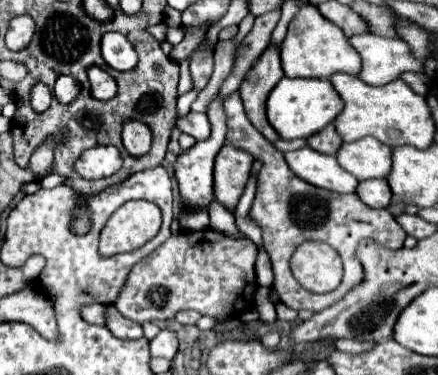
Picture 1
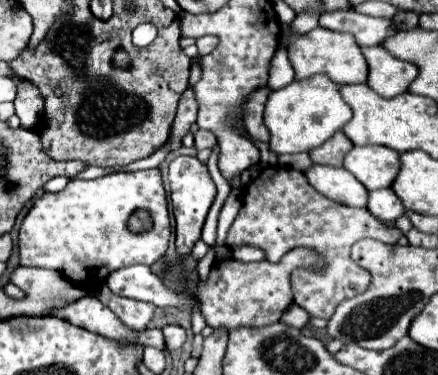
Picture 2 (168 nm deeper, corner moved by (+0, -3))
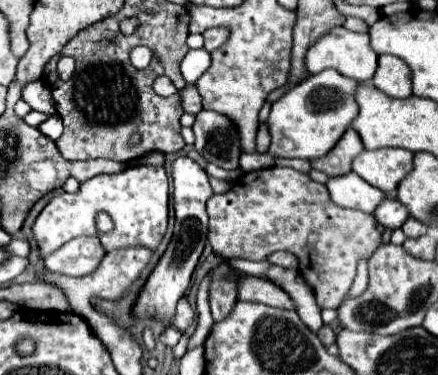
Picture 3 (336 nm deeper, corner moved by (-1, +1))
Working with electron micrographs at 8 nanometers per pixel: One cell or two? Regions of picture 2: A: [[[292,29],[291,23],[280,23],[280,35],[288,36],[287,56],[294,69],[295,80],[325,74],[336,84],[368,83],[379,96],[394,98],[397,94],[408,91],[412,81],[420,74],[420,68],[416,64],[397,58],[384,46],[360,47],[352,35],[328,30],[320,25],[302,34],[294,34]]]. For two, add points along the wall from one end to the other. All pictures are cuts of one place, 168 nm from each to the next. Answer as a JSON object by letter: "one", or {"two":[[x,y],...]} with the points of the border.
{"A":{"two":[[360,47],[359,50],[367,66],[367,82]]}}

